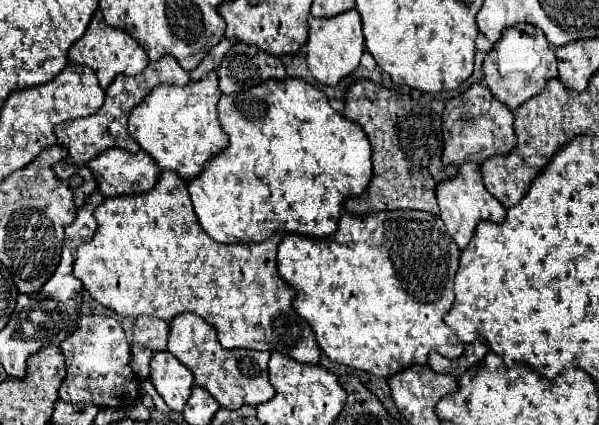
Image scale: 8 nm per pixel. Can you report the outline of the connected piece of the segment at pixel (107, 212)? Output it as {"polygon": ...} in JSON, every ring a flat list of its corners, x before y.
{"polygon":[[164,169,154,189,144,195,118,195,104,199,94,209,98,229,92,241,80,243,76,249,74,275,84,283,84,289,100,305,114,309,122,317,152,315,164,321,172,321,176,315,190,311,204,317,216,331,222,347,248,347,258,351,280,351,302,363,318,363,320,347,316,345,310,325,292,309,294,291,278,277,276,251,284,239,282,231,276,231,262,243,236,243,222,245,210,239,200,227,186,181,174,171]]}

